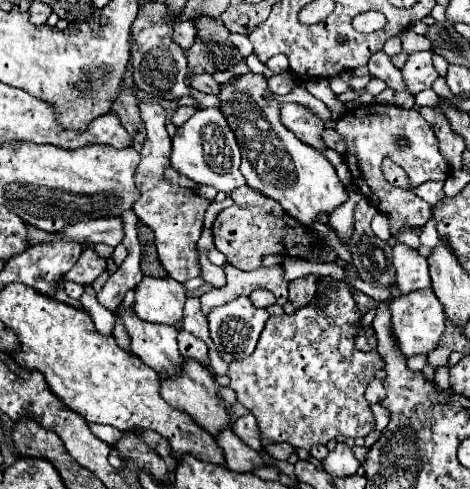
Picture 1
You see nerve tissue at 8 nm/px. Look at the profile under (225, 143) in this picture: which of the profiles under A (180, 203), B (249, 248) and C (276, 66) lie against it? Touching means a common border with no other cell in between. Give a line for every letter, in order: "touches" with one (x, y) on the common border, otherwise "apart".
A: touches (170, 151)
B: touches (237, 187)
C: apart

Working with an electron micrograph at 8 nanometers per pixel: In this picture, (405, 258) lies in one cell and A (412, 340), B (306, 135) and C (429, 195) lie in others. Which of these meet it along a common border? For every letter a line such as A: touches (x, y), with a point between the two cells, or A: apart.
A: touches (413, 290)
B: apart
C: apart

